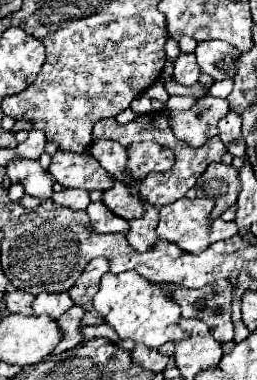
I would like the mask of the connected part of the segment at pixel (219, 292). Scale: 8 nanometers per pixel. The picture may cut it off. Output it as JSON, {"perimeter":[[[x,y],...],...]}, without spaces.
{"perimeter":[[[215,281],[201,289],[187,289],[181,285],[167,285],[171,297],[181,305],[181,317],[201,319],[211,327],[211,335],[221,341],[233,341],[231,323],[231,293],[229,281]]]}

